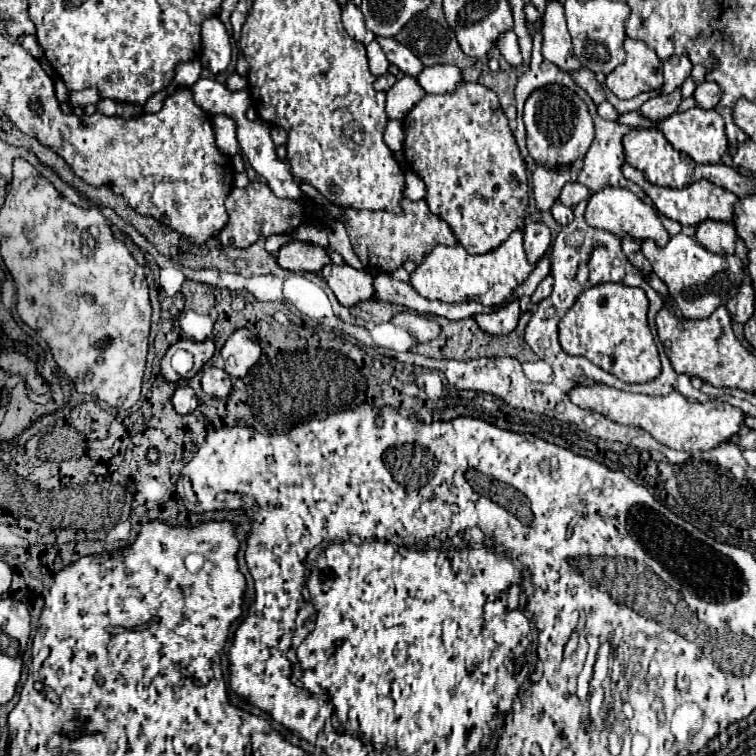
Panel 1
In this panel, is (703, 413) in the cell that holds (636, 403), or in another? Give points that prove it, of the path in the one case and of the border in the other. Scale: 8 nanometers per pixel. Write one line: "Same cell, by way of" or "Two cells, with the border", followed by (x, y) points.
Same cell, by way of (670, 418)

